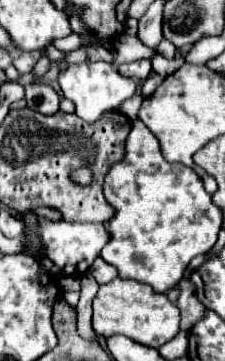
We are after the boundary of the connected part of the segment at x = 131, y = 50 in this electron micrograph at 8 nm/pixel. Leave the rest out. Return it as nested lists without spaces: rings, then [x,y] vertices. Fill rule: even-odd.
[[[123,32],[119,34],[119,38],[115,38],[115,66],[131,60],[151,58],[153,54],[155,54],[153,48],[147,48],[145,44],[141,44],[141,40],[133,34]]]

